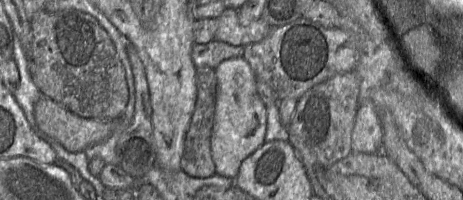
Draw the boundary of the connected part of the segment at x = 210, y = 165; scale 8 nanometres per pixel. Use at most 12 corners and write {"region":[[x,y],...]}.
{"region":[[196,68],[197,97],[181,170],[216,173],[211,153],[217,79]]}

